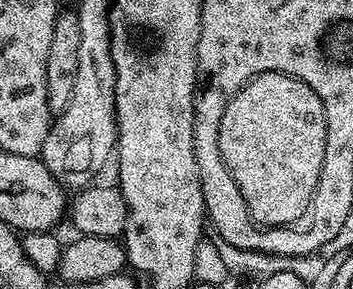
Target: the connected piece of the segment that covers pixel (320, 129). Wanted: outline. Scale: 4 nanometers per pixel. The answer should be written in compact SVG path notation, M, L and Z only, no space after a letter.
M261 72L237 92L223 112L219 150L224 165L239 186L249 215L260 227L286 227L308 213L326 152L326 114L322 100L306 83L283 72Z

